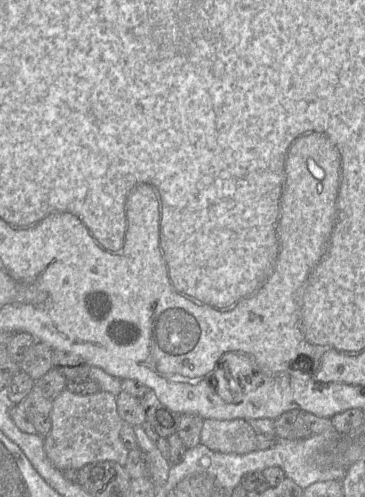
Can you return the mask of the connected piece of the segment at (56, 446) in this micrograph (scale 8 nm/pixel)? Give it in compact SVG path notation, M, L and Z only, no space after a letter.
M65 389L54 399L49 415L52 426L44 439L44 449L55 468L62 472L79 470L86 464L100 461L115 461L125 466L129 450L120 437L124 421L118 413L116 396L105 391L80 395Z

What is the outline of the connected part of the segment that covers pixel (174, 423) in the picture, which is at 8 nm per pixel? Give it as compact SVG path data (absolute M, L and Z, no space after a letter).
M153 390L140 399L145 412L145 421L163 438L177 433L187 449L198 446L204 419L196 414L179 414L167 408Z

